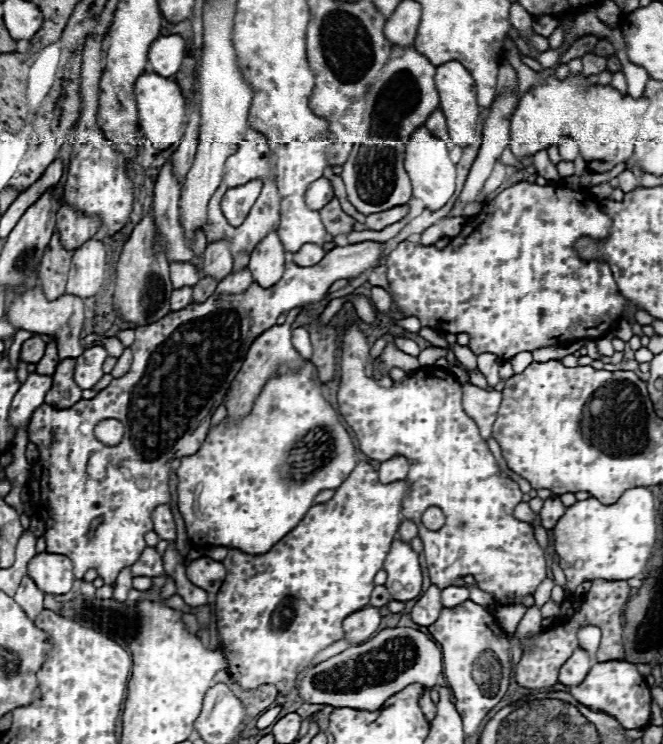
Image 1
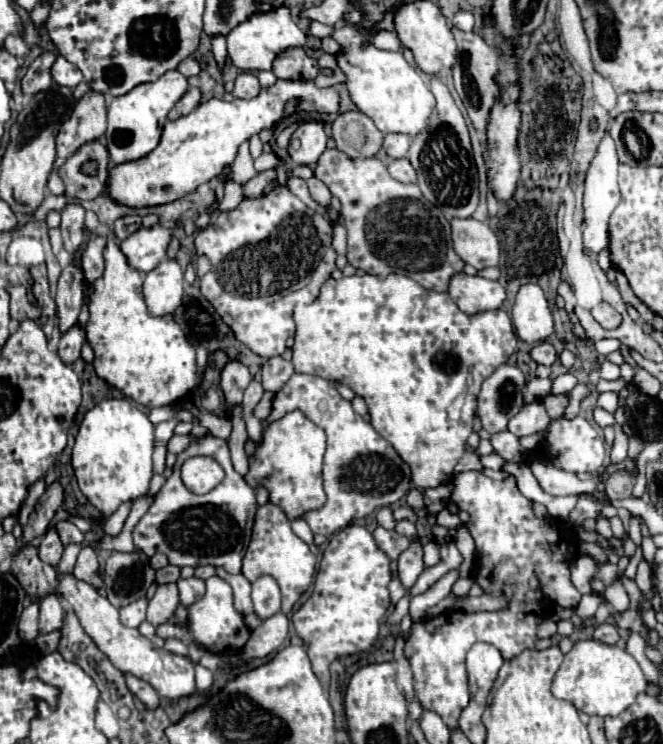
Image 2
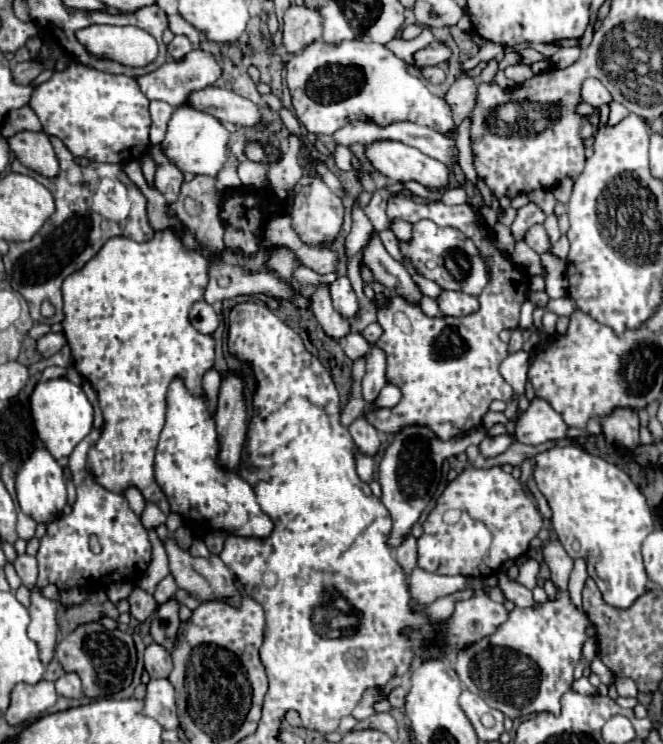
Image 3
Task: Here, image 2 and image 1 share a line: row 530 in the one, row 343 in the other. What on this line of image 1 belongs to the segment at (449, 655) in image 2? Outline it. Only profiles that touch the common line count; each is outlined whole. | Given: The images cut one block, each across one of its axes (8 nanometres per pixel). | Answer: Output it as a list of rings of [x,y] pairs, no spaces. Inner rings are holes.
[[[518,182],[518,184],[506,188],[504,192],[500,192],[494,200],[490,200],[490,202],[484,204],[482,212],[480,212],[478,216],[474,216],[472,222],[470,222],[470,228],[472,228],[470,234],[468,234],[468,220],[466,220],[462,232],[460,232],[456,238],[452,238],[446,248],[436,248],[434,244],[432,244],[432,246],[414,244],[414,242],[410,242],[410,240],[400,242],[400,244],[396,246],[396,250],[392,250],[392,252],[386,256],[388,284],[390,284],[390,290],[392,290],[392,296],[394,296],[394,302],[396,302],[396,306],[398,306],[398,310],[400,310],[406,318],[408,318],[408,316],[416,316],[422,326],[434,328],[434,330],[438,330],[438,332],[450,332],[450,334],[466,332],[466,334],[470,336],[468,348],[470,348],[474,354],[490,352],[490,354],[496,354],[496,356],[502,358],[502,360],[510,360],[510,358],[514,358],[514,356],[520,354],[520,352],[532,352],[532,350],[548,348],[548,346],[562,346],[564,342],[578,340],[578,338],[600,338],[600,336],[604,336],[606,332],[610,332],[610,330],[620,322],[622,310],[624,310],[624,304],[626,304],[626,298],[620,294],[620,290],[618,290],[618,286],[616,286],[616,282],[614,282],[614,278],[612,278],[610,266],[608,266],[606,262],[602,262],[602,260],[584,262],[584,260],[574,252],[574,242],[576,242],[580,236],[604,240],[604,238],[608,236],[610,226],[612,226],[610,216],[600,210],[598,202],[594,202],[594,200],[590,200],[590,198],[584,198],[584,196],[590,196],[590,194],[549,184],[539,186],[538,184],[528,184],[528,182]]]

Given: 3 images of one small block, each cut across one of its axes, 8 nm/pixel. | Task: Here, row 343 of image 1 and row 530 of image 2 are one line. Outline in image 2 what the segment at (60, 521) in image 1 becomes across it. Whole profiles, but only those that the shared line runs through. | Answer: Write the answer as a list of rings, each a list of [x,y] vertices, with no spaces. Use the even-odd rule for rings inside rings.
[[[204,436],[198,442],[194,442],[186,452],[178,454],[172,476],[160,488],[154,504],[134,528],[134,548],[146,552],[148,556],[162,552],[168,556],[170,564],[180,568],[210,564],[210,566],[222,566],[230,574],[242,574],[242,556],[246,554],[246,548],[250,544],[250,532],[256,508],[258,508],[256,492],[244,480],[244,476],[240,476],[234,470],[228,442],[214,436]],[[194,456],[210,456],[226,472],[224,480],[208,494],[196,496],[184,486],[180,478],[182,464]]]

